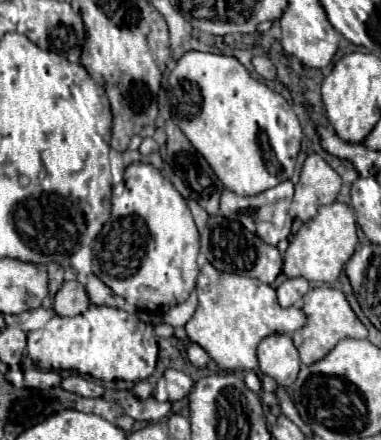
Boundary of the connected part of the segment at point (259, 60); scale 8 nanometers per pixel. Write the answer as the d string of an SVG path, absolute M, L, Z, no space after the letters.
M256 56L256 58L252 58L252 66L254 66L254 70L256 70L264 80L274 80L274 78L276 78L276 66L274 66L268 58Z

